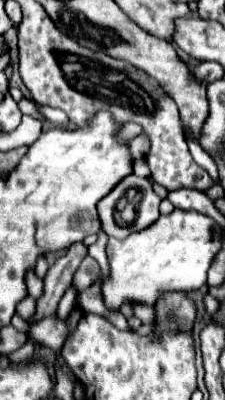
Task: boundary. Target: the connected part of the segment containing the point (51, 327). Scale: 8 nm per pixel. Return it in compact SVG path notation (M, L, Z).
M58 318L40 320L36 326L32 326L32 334L30 334L30 338L52 348L56 354L62 350L68 336L70 336L68 324L64 320L58 320Z

